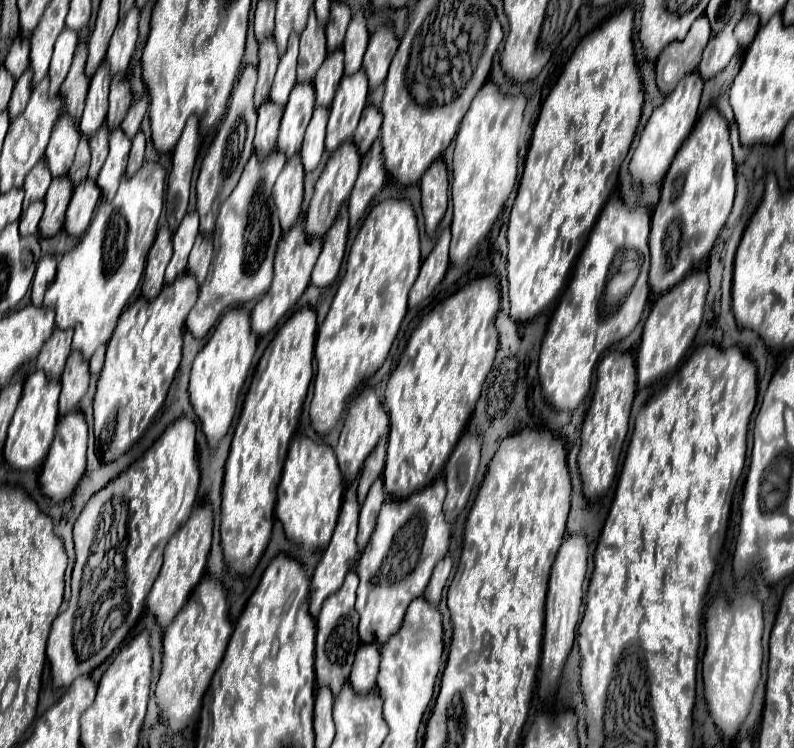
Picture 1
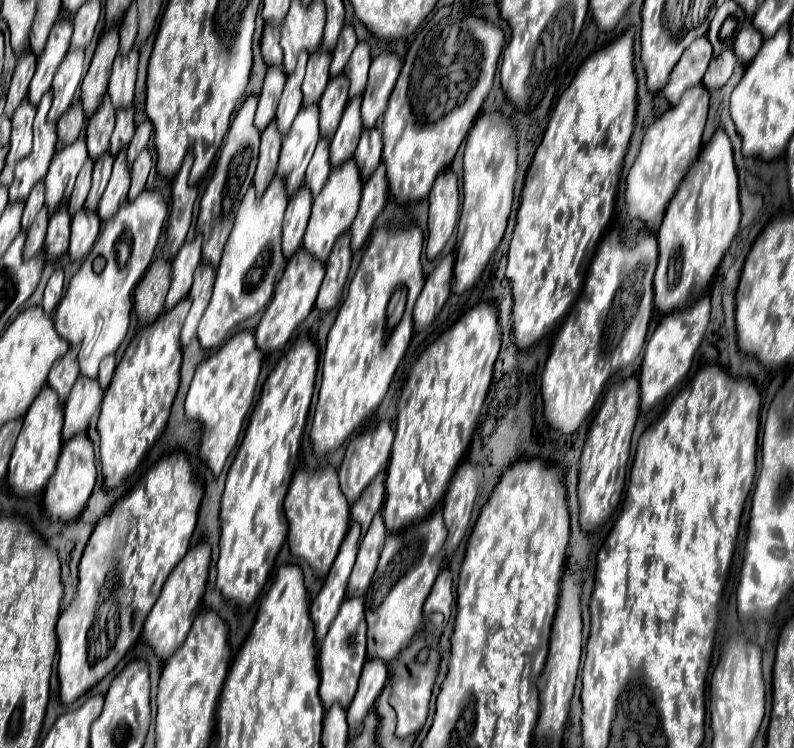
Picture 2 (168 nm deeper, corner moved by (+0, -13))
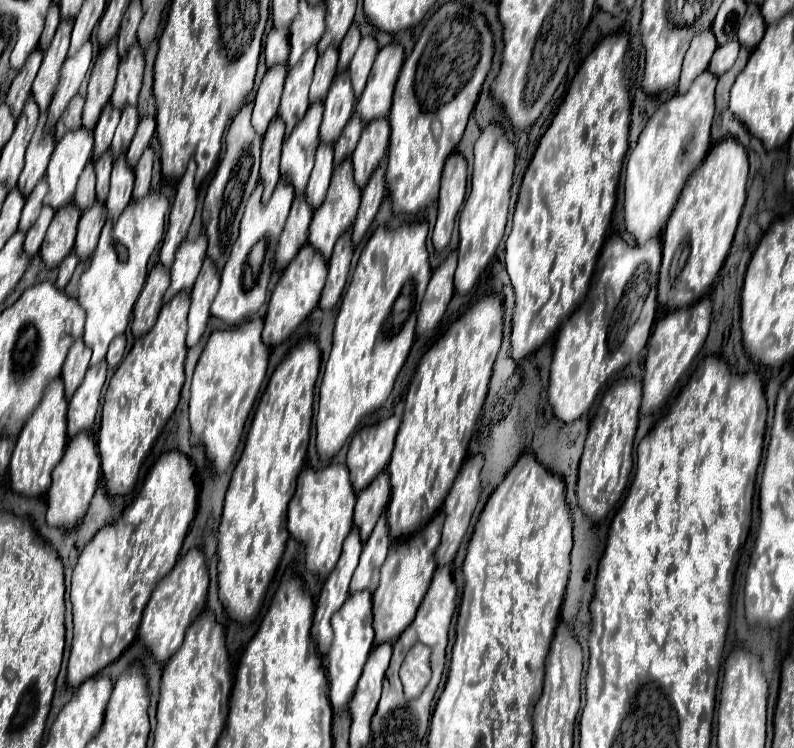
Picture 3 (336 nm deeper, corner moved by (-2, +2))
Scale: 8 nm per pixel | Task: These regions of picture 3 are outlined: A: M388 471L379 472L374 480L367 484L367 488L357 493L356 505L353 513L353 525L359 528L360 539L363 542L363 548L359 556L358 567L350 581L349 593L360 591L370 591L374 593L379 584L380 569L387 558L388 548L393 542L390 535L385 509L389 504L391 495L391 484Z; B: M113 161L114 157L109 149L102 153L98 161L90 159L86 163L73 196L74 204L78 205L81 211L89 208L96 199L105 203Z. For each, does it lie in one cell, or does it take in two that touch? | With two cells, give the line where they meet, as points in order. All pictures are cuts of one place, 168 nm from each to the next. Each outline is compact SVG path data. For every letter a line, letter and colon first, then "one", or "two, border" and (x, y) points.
A: two, border (384, 513), (377, 518), (367, 540), (363, 543)
B: two, border (93, 161), (92, 166), (95, 175), (94, 193), (97, 198)

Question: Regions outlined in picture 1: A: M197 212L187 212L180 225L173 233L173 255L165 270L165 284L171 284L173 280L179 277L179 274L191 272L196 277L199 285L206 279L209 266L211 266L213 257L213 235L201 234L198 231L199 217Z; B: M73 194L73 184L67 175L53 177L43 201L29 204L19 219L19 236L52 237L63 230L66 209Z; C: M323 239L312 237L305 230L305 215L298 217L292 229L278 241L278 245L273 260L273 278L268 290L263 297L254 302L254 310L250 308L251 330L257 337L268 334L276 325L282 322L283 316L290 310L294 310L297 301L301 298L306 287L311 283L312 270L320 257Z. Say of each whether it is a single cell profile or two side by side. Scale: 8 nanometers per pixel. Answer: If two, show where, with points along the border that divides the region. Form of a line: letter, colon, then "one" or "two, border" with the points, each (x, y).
A: two, border (199, 233), (193, 241), (186, 260), (187, 270)
B: two, border (43, 200), (44, 208), (38, 222), (38, 234)
C: one

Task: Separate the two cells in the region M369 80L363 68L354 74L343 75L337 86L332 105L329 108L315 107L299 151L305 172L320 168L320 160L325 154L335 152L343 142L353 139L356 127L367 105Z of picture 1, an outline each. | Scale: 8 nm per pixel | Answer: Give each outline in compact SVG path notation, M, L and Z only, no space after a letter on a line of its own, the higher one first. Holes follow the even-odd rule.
M363 68L354 74L343 75L337 86L325 137L326 154L335 152L343 142L353 139L356 127L367 105L369 80Z
M315 107L299 151L305 172L311 173L320 168L320 160L326 154L325 137L329 108Z

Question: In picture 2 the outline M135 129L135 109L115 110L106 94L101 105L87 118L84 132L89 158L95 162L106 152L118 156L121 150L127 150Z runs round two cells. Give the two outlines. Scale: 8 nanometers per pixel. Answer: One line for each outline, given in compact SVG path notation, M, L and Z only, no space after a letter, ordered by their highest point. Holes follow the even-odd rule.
M109 95L103 97L101 105L93 115L87 118L85 126L85 139L89 158L93 162L100 159L101 155L109 152L111 135L115 127L116 110L114 109Z
M133 107L116 110L115 127L111 135L109 153L118 156L121 150L127 150L135 134L135 109Z

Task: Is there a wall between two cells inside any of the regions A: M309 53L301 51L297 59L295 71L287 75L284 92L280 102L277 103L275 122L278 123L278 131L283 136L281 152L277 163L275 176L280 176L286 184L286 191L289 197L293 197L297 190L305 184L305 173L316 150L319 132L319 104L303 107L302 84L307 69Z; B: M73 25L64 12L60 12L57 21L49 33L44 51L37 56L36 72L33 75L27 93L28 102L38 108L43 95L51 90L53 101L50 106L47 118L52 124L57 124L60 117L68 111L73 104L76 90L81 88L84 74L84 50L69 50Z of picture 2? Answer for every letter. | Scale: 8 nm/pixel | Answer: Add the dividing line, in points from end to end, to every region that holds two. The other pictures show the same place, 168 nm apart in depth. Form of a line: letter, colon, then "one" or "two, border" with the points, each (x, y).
A: two, border (302, 106), (293, 119), (290, 130), (283, 136)
B: two, border (69, 50), (57, 66), (51, 82), (51, 89)

